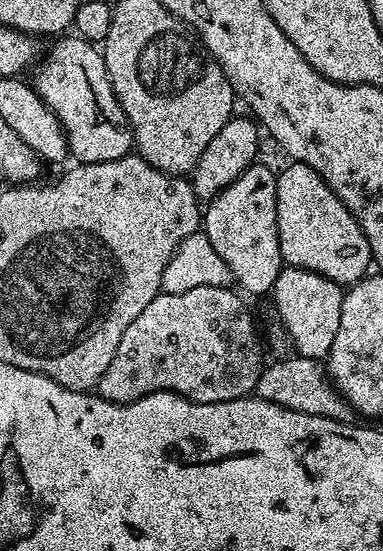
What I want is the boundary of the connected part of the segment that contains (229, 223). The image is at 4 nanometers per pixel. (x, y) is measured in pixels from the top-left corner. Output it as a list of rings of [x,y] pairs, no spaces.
[[[256,162],[244,170],[240,176],[225,190],[218,192],[206,205],[201,216],[201,231],[213,242],[213,250],[221,254],[225,266],[229,266],[232,281],[244,293],[252,292],[255,296],[263,296],[274,289],[279,272],[285,267],[281,258],[281,242],[277,238],[277,190],[275,189],[276,173],[270,172],[262,162]]]

